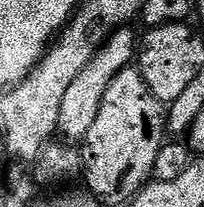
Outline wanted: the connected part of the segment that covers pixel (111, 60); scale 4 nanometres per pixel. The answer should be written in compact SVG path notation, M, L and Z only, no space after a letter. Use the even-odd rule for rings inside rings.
M131 26L119 27L110 38L105 41L94 53L90 65L74 77L74 82L70 84L70 90L64 94L62 100L62 113L58 113L57 132L65 140L83 141L90 133L95 119L98 117L98 109L102 109L102 97L106 97L106 89L110 89L110 81L122 73L122 69L133 66L138 55L138 35L132 32Z

